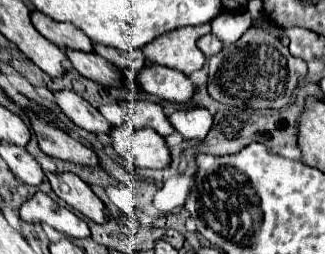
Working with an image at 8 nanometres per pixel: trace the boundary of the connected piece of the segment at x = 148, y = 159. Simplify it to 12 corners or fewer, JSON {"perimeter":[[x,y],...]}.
{"perimeter":[[113,127],[113,149],[135,167],[165,169],[171,153],[157,131]]}

